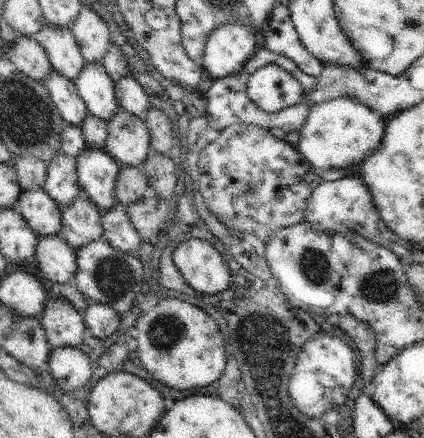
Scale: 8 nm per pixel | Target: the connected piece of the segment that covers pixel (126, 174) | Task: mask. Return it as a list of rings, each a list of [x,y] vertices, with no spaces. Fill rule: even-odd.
[[[125,166],[117,174],[114,193],[118,203],[130,206],[149,192],[148,176],[143,169]]]

